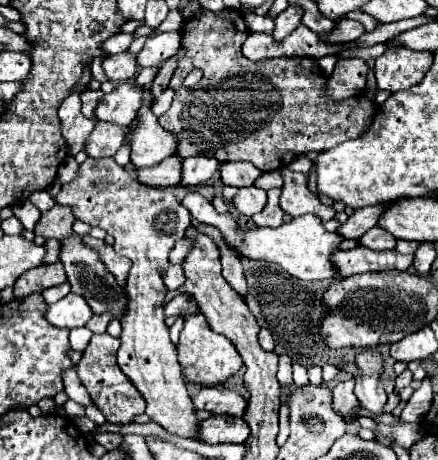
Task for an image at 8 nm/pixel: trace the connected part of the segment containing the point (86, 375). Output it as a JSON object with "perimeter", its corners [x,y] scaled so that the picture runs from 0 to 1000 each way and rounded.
{"perimeter":[[[215,726],[174,796],[174,809],[183,830],[196,839],[210,874],[228,887],[242,913],[256,922],[292,922],[306,913],[306,904],[329,896],[329,865],[265,796],[269,757],[274,757],[274,735],[256,735],[251,726],[228,726],[228,730]]]}

